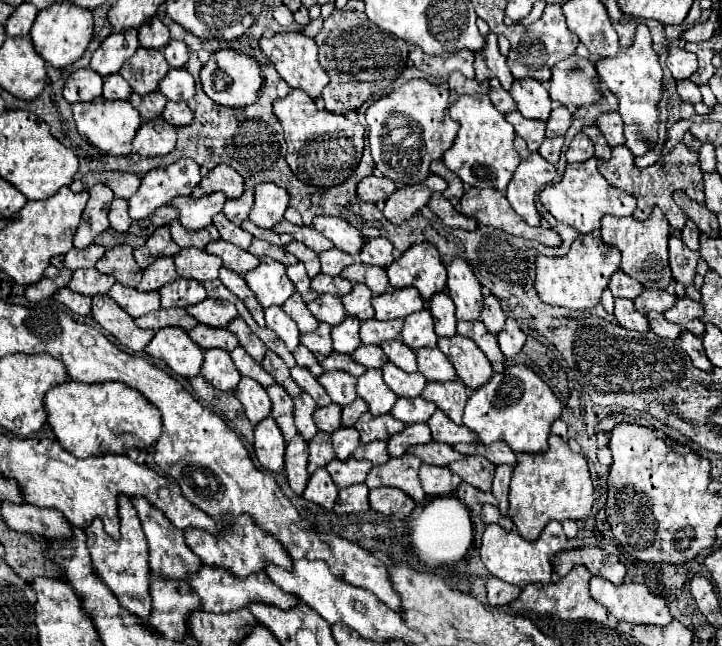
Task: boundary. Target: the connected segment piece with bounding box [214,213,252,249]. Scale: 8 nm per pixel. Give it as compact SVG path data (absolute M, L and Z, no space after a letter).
M224 213L216 215L214 225L216 225L216 229L220 231L222 239L226 239L226 241L230 241L230 243L242 247L242 249L248 249L248 245L250 245L250 241L252 241L252 235L246 233L244 229L240 229L238 225L234 225L232 221L228 221L228 217L226 217Z

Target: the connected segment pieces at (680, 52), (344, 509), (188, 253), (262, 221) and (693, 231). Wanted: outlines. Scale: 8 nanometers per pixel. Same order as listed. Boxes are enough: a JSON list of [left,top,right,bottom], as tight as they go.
[[666,47,698,79],[334,485,368,513],[174,247,222,281],[250,183,288,229],[682,219,700,249]]

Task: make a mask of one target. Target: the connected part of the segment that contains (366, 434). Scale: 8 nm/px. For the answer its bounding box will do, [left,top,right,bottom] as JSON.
[354,411,406,445]

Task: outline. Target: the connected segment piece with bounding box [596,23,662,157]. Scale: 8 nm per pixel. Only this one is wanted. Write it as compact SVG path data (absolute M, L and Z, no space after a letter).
M644 23L636 25L636 33L632 39L632 45L622 47L616 57L602 57L596 61L596 73L600 81L606 83L606 87L616 95L620 109L618 113L624 119L624 137L626 147L636 155L644 155L650 151L658 141L658 99L662 89L662 67L658 65L658 55L652 49L652 37Z

